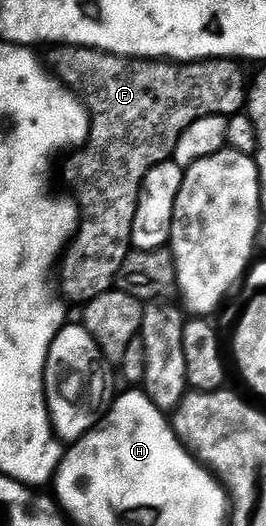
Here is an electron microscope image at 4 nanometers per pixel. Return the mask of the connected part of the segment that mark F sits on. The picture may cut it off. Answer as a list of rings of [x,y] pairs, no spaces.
[[[55,45],[50,48],[51,51],[45,55],[45,63],[53,72],[55,78],[59,79],[66,85],[69,90],[75,92],[82,99],[83,104],[87,106],[87,112],[91,114],[91,132],[86,143],[82,147],[70,152],[67,164],[63,167],[63,179],[67,182],[70,194],[79,205],[81,212],[81,222],[79,224],[79,232],[75,234],[75,238],[67,244],[67,250],[61,256],[61,262],[57,267],[57,287],[61,292],[62,298],[68,304],[85,305],[89,301],[93,301],[93,297],[101,297],[101,293],[109,293],[116,290],[119,283],[119,275],[123,271],[123,266],[128,257],[131,256],[133,250],[131,238],[133,237],[133,225],[137,217],[137,209],[139,208],[139,193],[143,189],[145,177],[158,165],[158,163],[168,162],[174,156],[177,145],[181,141],[181,137],[194,123],[201,117],[209,117],[210,115],[238,115],[246,108],[247,97],[249,94],[249,75],[243,72],[242,62],[234,59],[197,59],[194,63],[177,63],[170,59],[131,59],[127,55],[114,55],[108,51],[98,51],[95,47],[72,47],[70,45]]]

